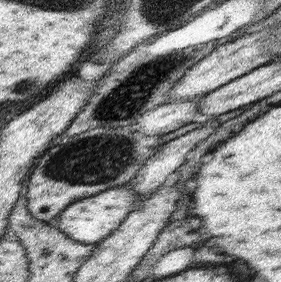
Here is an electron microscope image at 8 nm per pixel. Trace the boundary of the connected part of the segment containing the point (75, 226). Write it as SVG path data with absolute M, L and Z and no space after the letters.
M126 183L117 187L109 188L108 191L100 192L95 196L84 198L68 205L59 214L59 229L75 240L84 244L99 243L105 239L139 203L139 197L136 197L134 188Z

